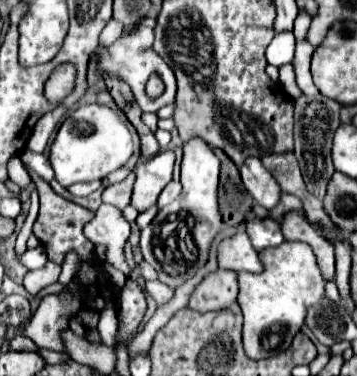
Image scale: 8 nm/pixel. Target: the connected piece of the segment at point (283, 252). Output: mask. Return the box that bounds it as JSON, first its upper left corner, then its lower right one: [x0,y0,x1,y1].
[237,242,325,360]

